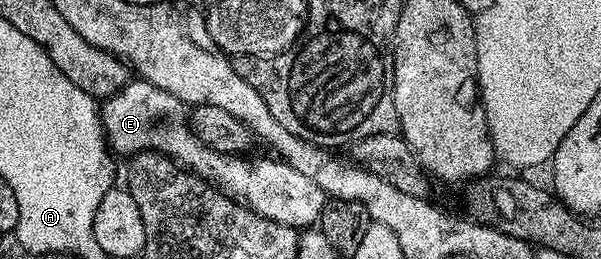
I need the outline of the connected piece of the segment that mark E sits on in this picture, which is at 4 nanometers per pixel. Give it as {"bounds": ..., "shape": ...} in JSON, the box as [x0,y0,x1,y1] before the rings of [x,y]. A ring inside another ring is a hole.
{"bounds":[100,80,326,228],"shape":[[[129,80],[117,94],[103,99],[100,122],[104,125],[104,140],[113,155],[135,156],[145,152],[167,154],[177,167],[184,169],[185,166],[203,181],[219,184],[235,201],[247,206],[258,216],[297,228],[312,228],[320,221],[326,195],[322,188],[318,188],[318,184],[314,184],[314,180],[310,180],[310,176],[302,176],[302,172],[275,157],[247,162],[247,157],[223,154],[203,146],[192,129],[189,107],[178,100],[178,96],[154,84]]]}

